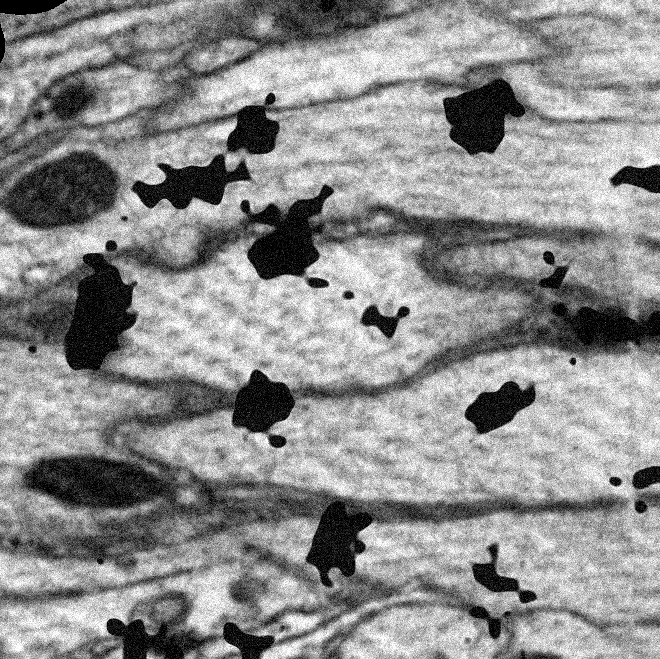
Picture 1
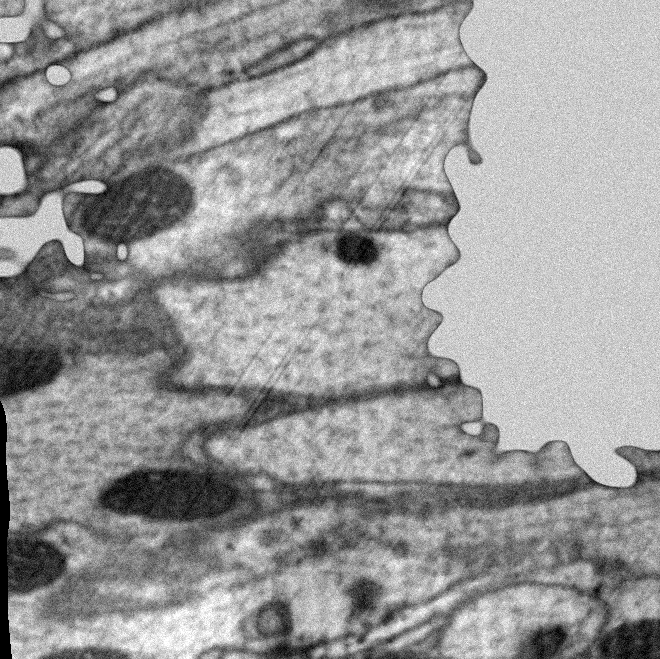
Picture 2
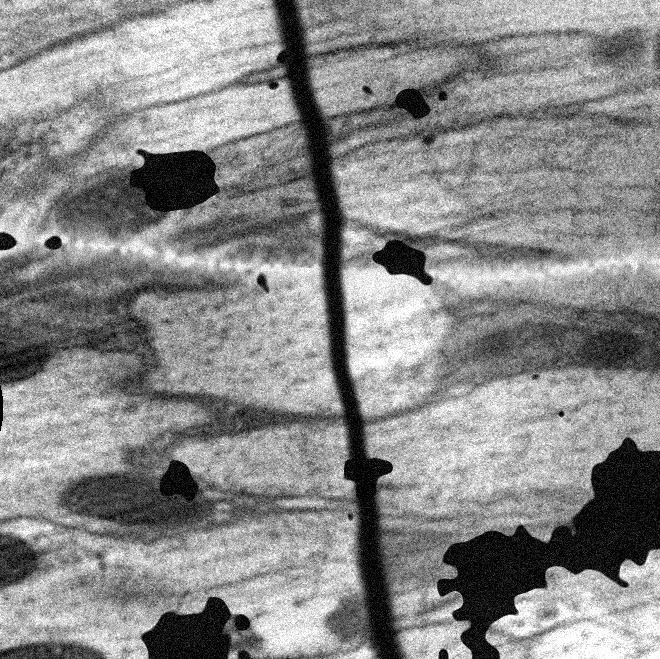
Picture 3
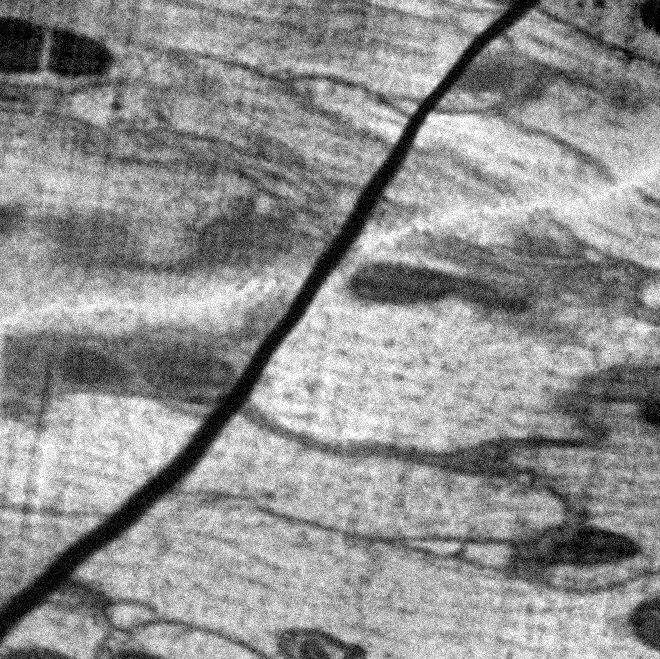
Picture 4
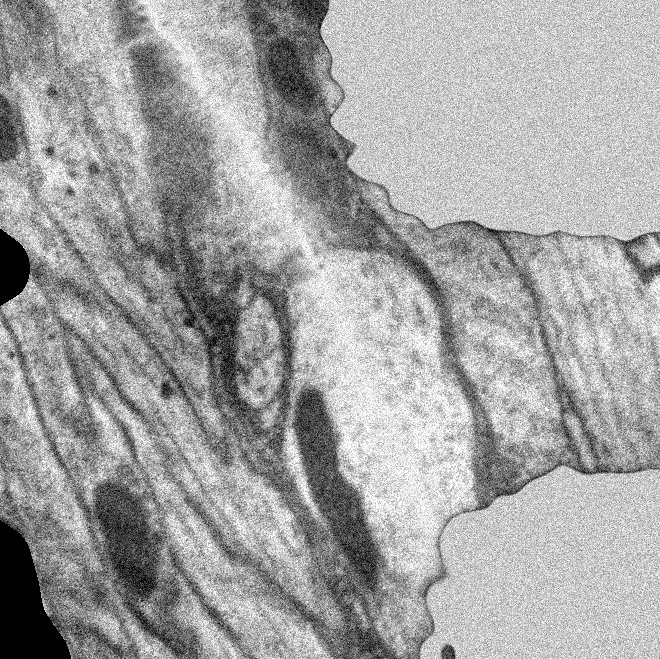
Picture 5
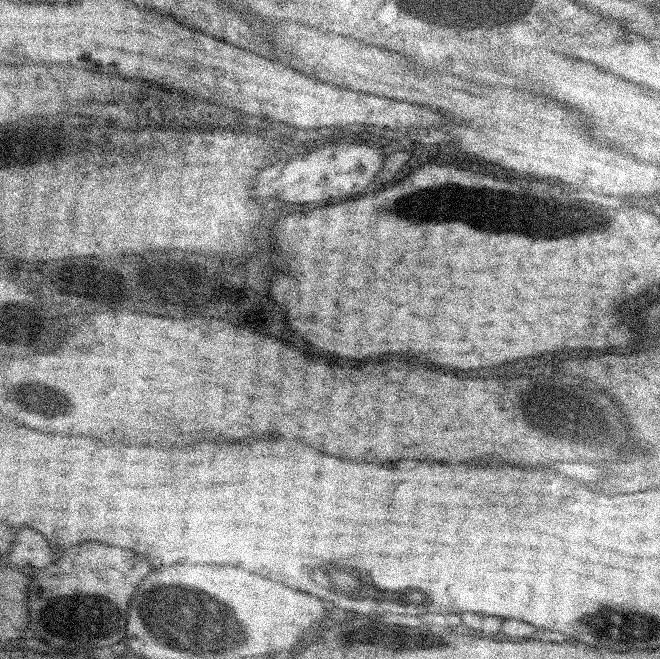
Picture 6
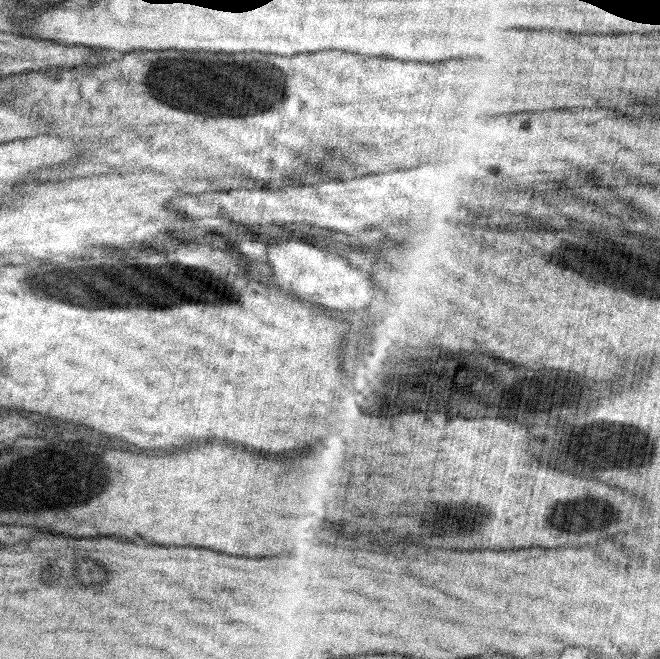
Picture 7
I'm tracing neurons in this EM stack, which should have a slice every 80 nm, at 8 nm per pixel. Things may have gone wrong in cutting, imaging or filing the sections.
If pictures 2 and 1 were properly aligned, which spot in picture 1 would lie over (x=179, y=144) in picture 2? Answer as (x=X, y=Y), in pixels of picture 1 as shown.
(x=113, y=133)

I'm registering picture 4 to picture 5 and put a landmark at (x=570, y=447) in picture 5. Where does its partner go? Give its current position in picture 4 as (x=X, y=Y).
(x=503, y=543)

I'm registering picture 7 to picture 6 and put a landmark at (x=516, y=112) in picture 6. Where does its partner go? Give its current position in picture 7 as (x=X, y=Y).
(x=150, y=187)

